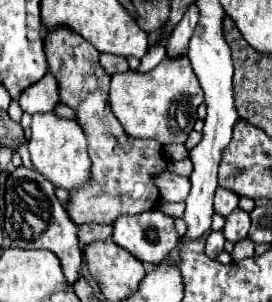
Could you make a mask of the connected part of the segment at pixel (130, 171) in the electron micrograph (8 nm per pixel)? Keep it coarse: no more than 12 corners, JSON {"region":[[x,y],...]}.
{"region":[[68,28],[44,38],[62,104],[78,114],[90,184],[76,226],[154,208],[162,144],[132,138],[100,52]]}

